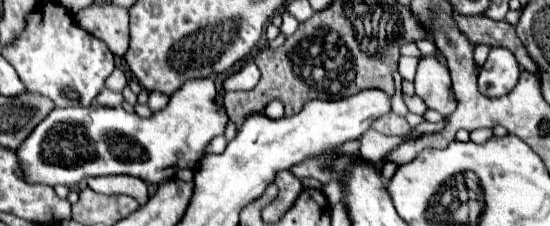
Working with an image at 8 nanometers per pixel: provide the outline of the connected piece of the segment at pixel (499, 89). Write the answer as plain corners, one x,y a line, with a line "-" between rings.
492,47
482,71
480,71
480,91
490,97
506,95
520,77
520,65
512,51
506,47

